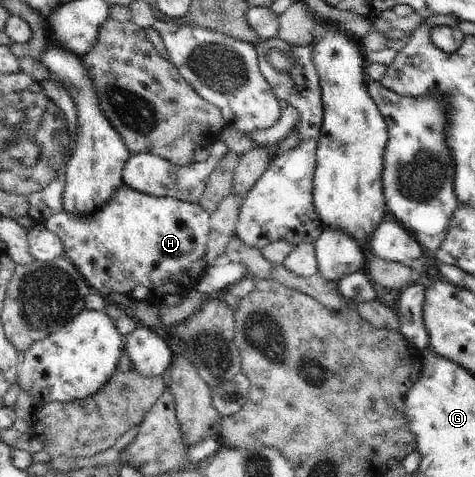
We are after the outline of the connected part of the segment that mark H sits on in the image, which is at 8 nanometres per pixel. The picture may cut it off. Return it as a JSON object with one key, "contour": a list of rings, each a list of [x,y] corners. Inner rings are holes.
{"contour":[[[123,183],[123,185],[119,187],[119,190],[115,192],[115,195],[111,200],[107,202],[102,209],[96,210],[96,213],[93,213],[92,216],[89,216],[88,218],[76,218],[72,217],[72,214],[62,211],[49,217],[44,225],[48,231],[51,231],[62,240],[67,257],[77,265],[79,272],[86,278],[86,281],[91,287],[96,287],[99,291],[99,295],[107,299],[110,293],[125,293],[128,296],[133,296],[134,299],[138,298],[140,300],[157,302],[161,300],[165,294],[185,295],[188,291],[194,289],[199,282],[200,277],[203,275],[203,272],[208,268],[208,265],[206,261],[203,261],[203,258],[205,257],[204,252],[207,251],[207,243],[211,228],[210,216],[211,214],[209,214],[199,203],[197,204],[194,202],[191,204],[190,202],[177,200],[170,196],[156,197],[130,189]]]}

